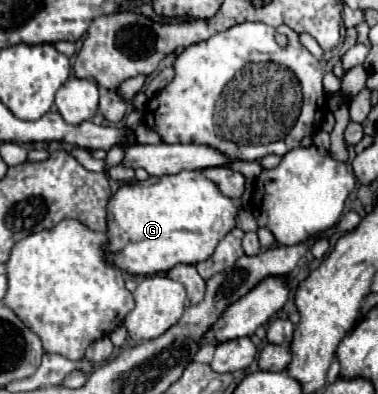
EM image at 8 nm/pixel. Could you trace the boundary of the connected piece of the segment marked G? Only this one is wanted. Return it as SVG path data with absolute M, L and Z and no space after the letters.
M182 170L174 176L150 176L148 180L144 182L130 182L130 184L124 184L114 196L112 200L108 202L108 238L112 240L112 244L108 244L108 252L114 254L114 264L120 264L122 270L130 272L130 274L142 274L142 276L150 276L150 274L156 274L156 272L166 272L168 268L176 266L176 264L198 264L198 262L204 262L212 256L214 248L218 246L218 242L230 232L236 228L236 216L238 216L238 206L234 204L234 200L230 200L228 196L224 196L216 184L212 184L212 180L208 180L202 172L196 172L196 170Z

